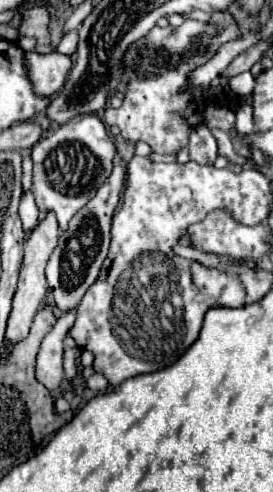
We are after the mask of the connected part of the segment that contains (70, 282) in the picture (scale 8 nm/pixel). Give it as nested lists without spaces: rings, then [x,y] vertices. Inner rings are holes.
[[[120,151],[114,155],[114,167],[112,173],[106,177],[102,187],[96,191],[96,195],[70,219],[68,229],[60,233],[58,245],[54,253],[50,255],[48,267],[46,267],[46,281],[48,291],[54,297],[56,307],[62,313],[68,313],[76,309],[84,297],[84,293],[92,287],[92,283],[98,279],[100,267],[108,255],[110,247],[110,221],[120,201],[120,191],[126,181],[126,161]]]

